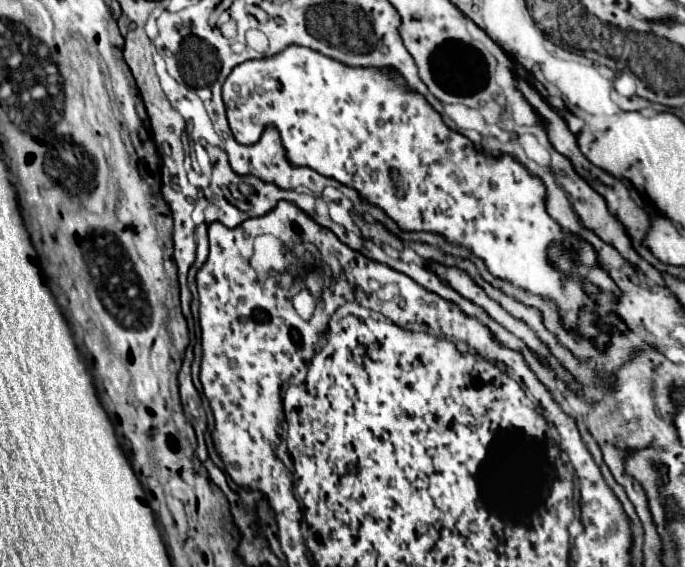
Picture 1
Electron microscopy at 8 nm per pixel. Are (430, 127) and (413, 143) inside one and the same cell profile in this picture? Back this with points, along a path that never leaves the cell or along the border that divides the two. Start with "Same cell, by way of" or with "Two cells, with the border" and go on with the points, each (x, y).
Same cell, by way of (425, 140)

